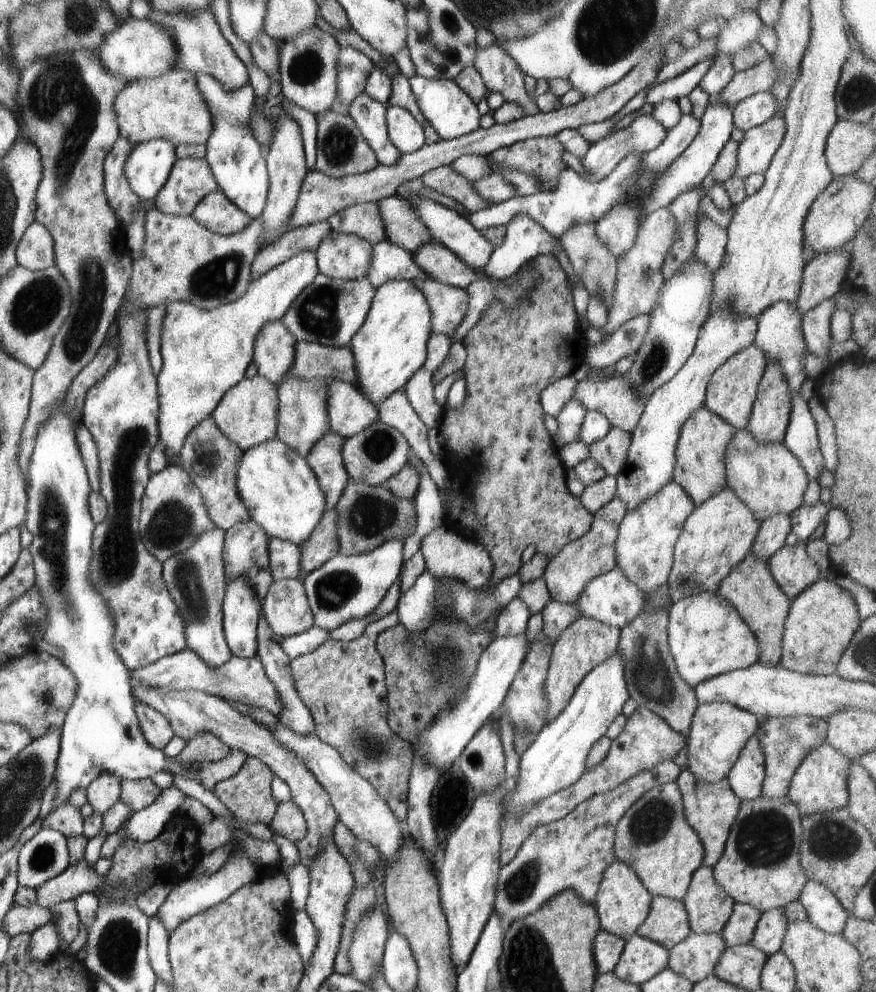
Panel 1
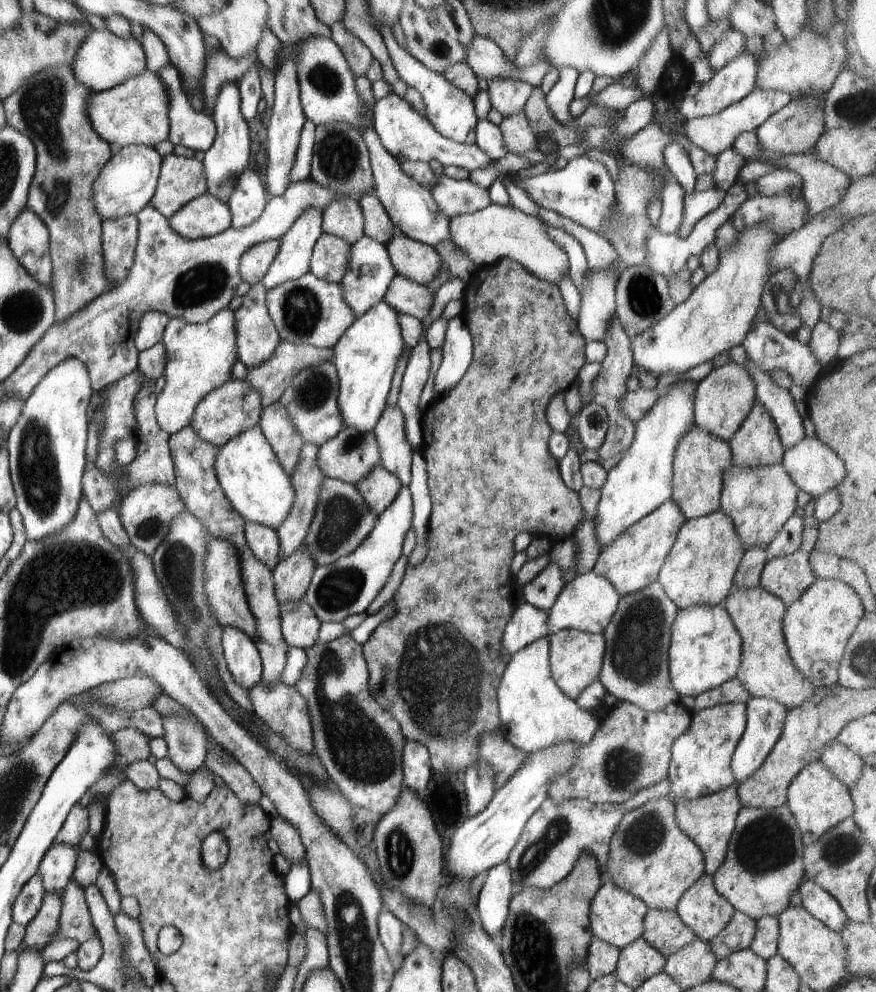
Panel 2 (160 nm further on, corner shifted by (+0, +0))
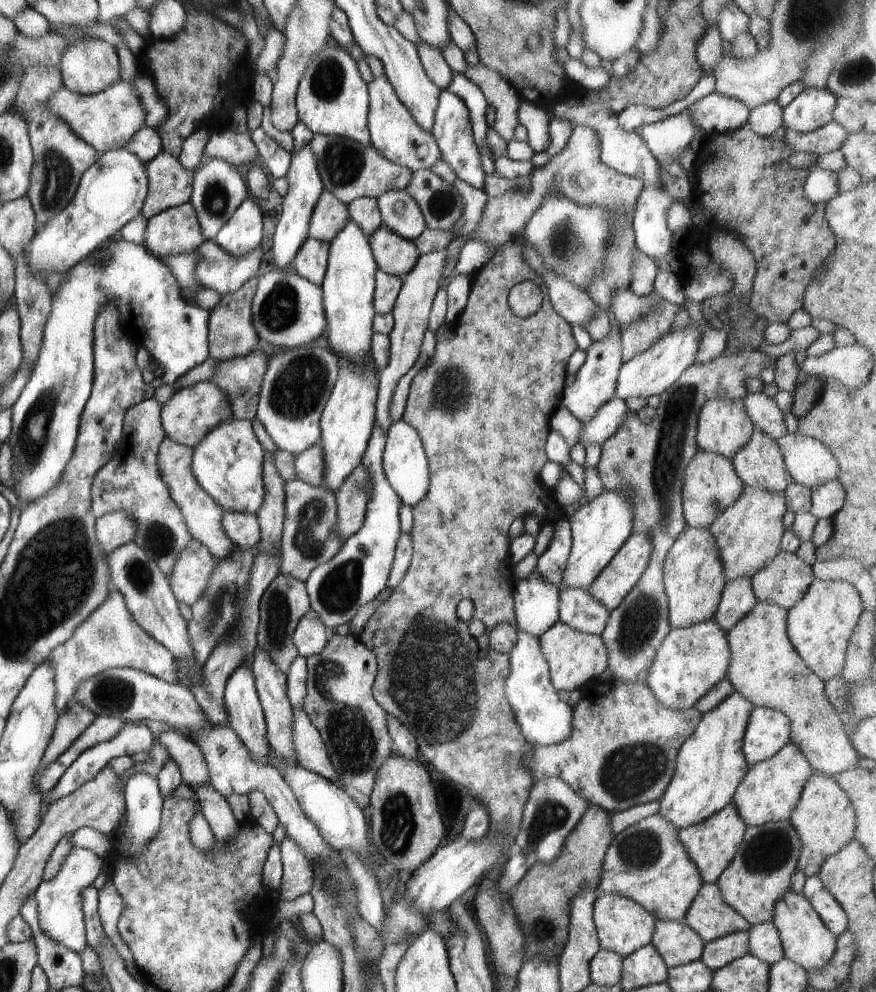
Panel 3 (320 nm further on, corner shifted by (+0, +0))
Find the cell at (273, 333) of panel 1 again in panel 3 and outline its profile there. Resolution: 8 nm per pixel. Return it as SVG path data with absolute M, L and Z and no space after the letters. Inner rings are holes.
M259 277L250 278L248 282L242 284L236 292L222 295L218 306L214 306L208 314L208 349L210 356L218 361L234 360L248 356L252 350L257 350L260 338L256 332L256 326L252 322L252 302L254 294L258 288Z

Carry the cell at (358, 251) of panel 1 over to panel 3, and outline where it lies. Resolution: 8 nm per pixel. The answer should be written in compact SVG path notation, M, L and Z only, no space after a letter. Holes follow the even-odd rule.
M309 238L294 261L294 268L305 280L322 286L326 268L328 268L328 254L330 254L330 244Z

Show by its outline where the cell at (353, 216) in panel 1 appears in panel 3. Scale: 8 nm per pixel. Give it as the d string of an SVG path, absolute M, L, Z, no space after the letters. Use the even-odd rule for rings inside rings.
M324 189L320 194L320 200L312 210L309 238L330 243L336 234L340 234L342 226L346 226L350 219L348 205L343 204L336 196Z

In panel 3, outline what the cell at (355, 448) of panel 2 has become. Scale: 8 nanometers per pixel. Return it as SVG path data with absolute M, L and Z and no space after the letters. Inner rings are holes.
M316 444L308 450L296 455L294 460L294 470L296 470L296 479L306 482L314 487L321 487L324 482L324 454L322 446Z

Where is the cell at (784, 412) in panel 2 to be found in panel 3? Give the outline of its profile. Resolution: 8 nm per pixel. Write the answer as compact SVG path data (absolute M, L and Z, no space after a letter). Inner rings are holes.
M763 392L748 393L744 400L744 410L753 426L764 430L770 438L778 441L788 434L786 415L778 404Z

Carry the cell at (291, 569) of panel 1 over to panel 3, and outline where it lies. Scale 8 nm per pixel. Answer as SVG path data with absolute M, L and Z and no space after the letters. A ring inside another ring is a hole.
M224 509L222 526L228 538L240 548L248 548L250 552L255 551L260 542L260 522L252 514L242 512L228 512Z

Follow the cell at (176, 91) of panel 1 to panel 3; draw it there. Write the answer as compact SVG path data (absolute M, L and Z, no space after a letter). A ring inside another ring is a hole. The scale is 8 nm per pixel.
M122 80L94 95L77 94L64 87L58 94L48 98L48 104L50 112L54 112L60 120L68 122L68 128L74 130L76 136L82 138L82 142L92 146L98 157L106 152L125 148L132 136L136 136L136 132L144 128L146 120L146 110L136 92L132 90L132 84Z

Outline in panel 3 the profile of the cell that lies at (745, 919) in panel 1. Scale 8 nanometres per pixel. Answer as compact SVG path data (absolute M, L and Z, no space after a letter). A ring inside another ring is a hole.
M740 930L713 942L704 943L701 960L709 970L716 973L716 970L746 954L749 954L749 930Z

